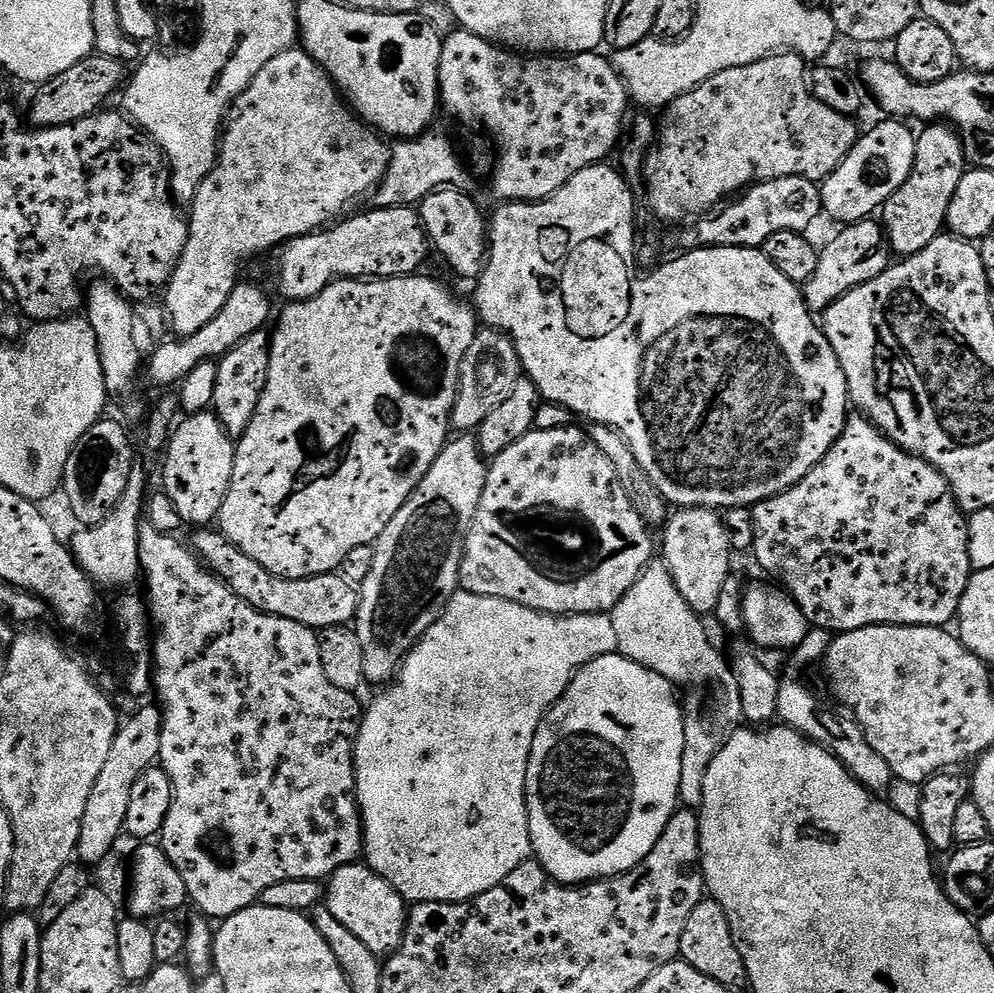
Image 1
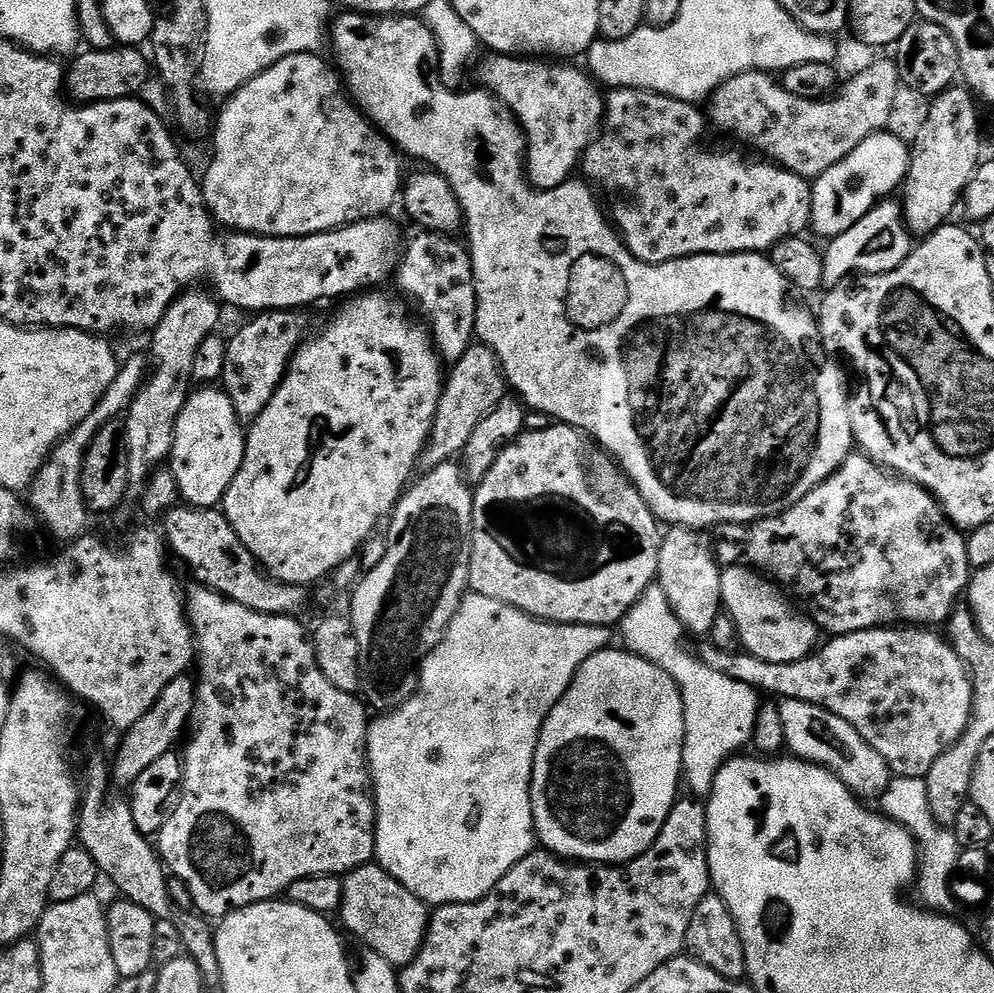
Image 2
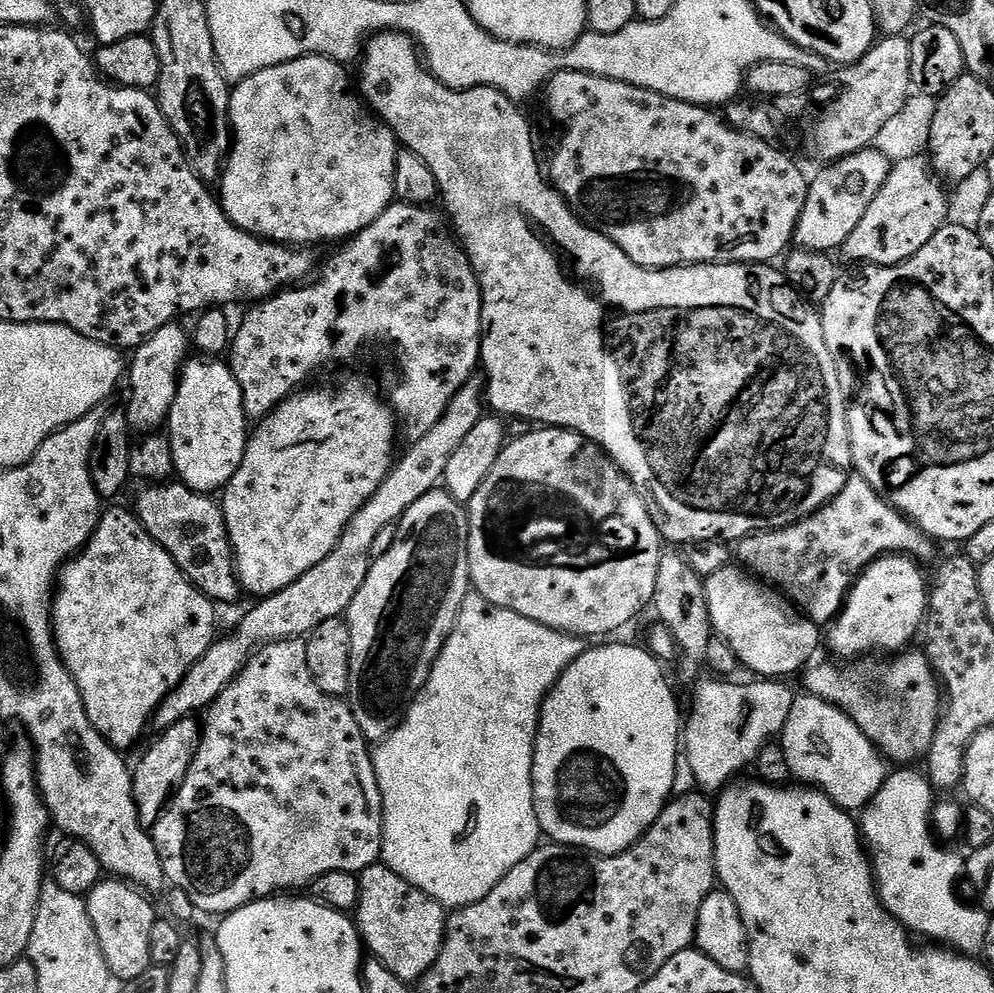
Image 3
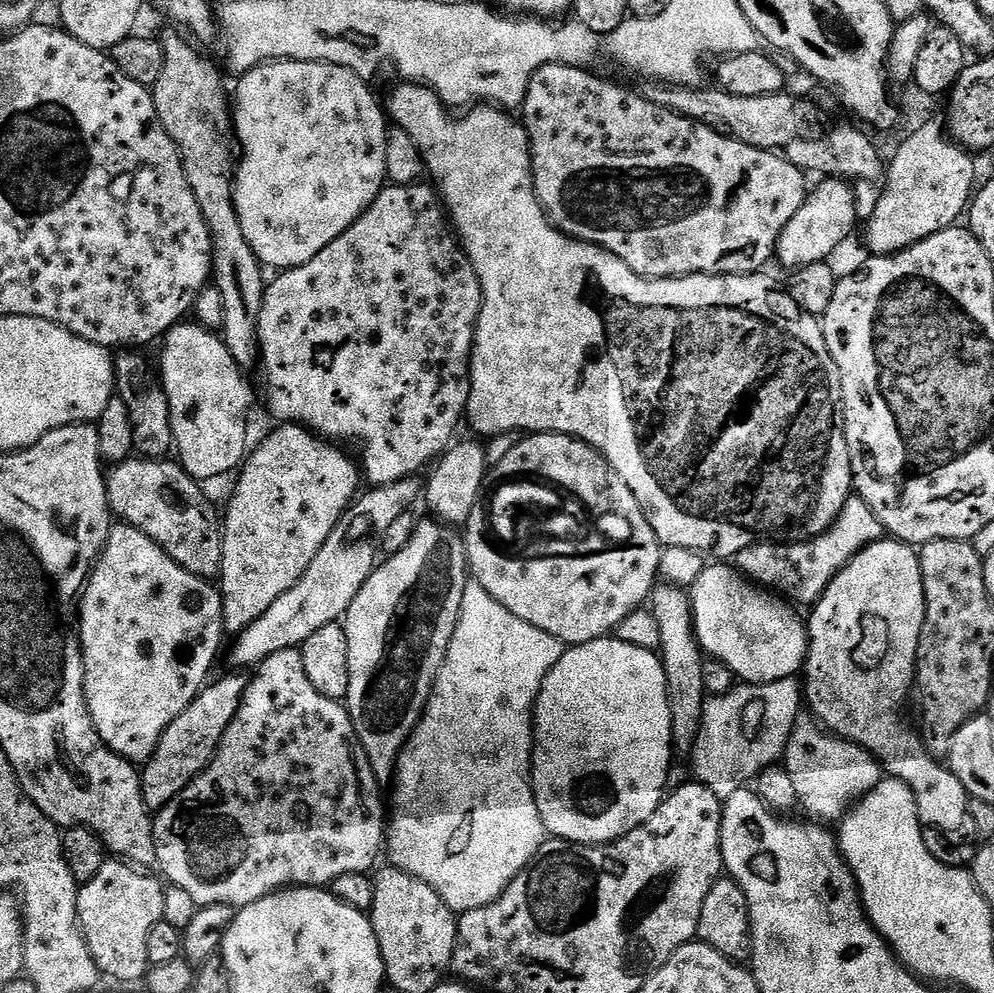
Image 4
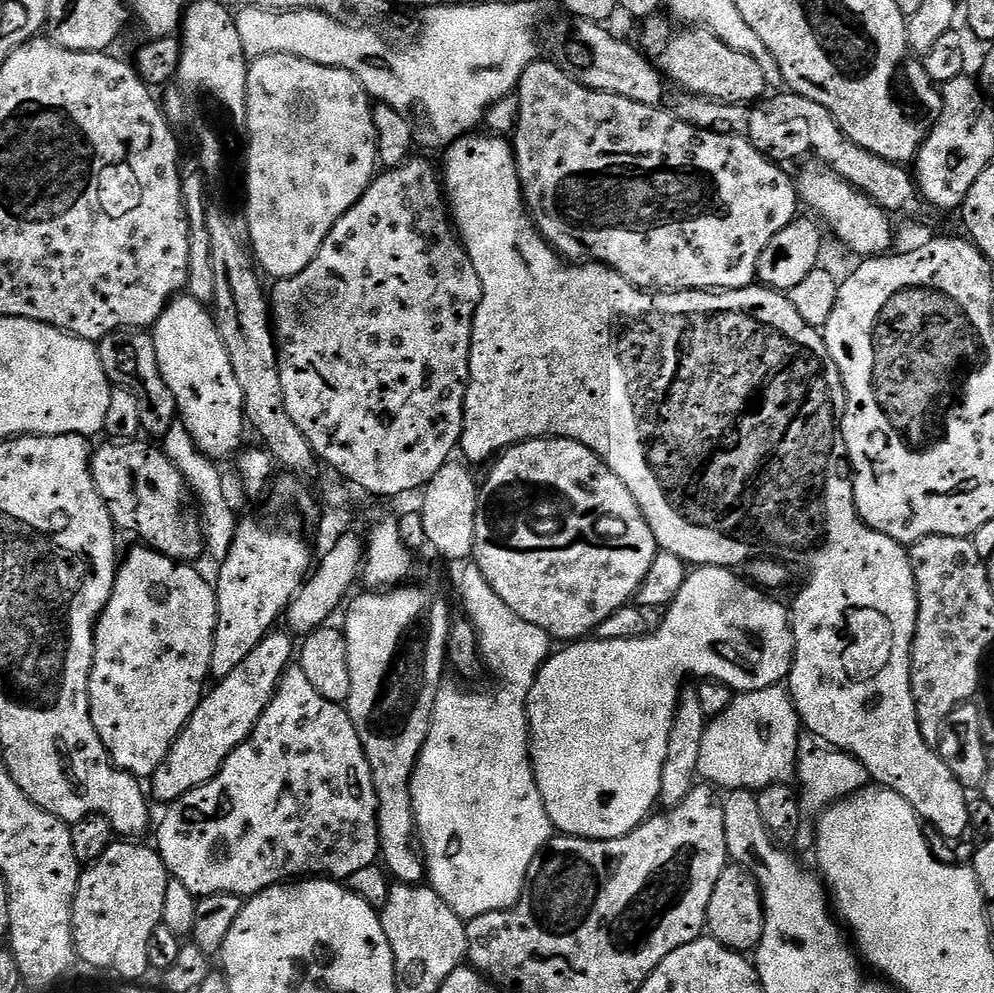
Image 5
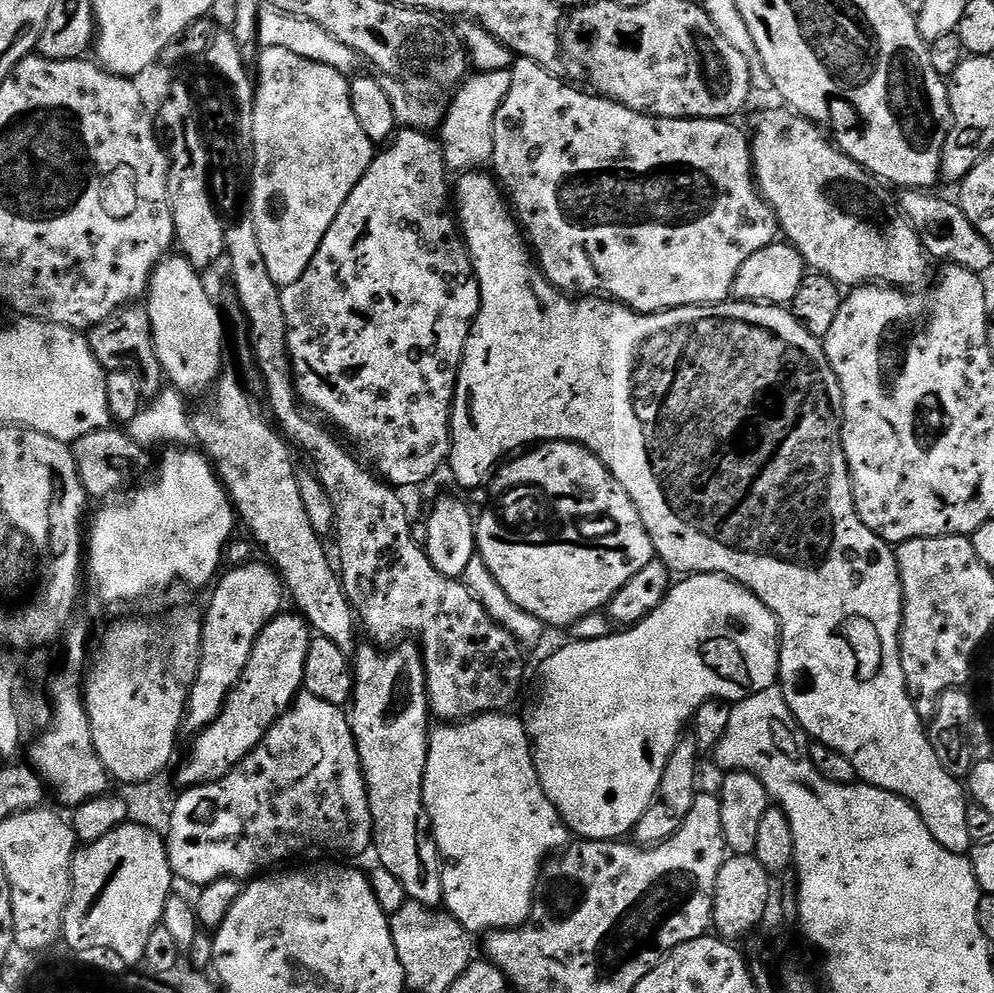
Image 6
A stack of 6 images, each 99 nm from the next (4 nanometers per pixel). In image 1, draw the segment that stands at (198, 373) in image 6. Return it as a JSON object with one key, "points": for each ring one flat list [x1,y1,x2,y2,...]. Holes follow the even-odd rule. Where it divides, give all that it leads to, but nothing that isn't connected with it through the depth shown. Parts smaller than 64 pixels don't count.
{"points":[[215,412,185,415,175,425,164,458,162,490,174,502,181,521,185,525,196,524,192,526,211,525,208,523,219,517,222,502,228,497,236,461,236,444]]}

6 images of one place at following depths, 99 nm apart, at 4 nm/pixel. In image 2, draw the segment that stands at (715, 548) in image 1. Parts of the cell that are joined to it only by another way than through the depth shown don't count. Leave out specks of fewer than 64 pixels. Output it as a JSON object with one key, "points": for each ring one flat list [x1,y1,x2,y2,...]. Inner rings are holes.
{"points":[[673,527,668,537,661,539,656,553,658,586,668,599,685,633,707,637,714,626,714,618,722,614,720,603,721,565,717,564,711,547,700,541,701,533,690,528]]}

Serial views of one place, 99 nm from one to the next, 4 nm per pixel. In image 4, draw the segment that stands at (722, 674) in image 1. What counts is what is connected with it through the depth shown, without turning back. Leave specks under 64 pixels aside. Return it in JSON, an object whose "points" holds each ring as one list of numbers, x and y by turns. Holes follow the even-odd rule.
{"points":[[796,678,769,684,741,683,726,694,705,699,698,742,690,753,695,779,710,786,721,802,728,800,738,786,747,785,747,780,749,783,763,768,773,767,783,757,800,708,802,712,802,684]]}

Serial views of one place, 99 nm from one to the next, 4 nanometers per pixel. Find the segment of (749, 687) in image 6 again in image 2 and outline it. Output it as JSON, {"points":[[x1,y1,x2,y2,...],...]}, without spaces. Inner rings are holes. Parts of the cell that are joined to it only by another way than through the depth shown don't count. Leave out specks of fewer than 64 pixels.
{"points":[[728,566,721,571,720,603,738,630,743,651,759,660,787,664,798,662,811,656,817,647,816,623,802,614,801,609,771,579,765,578,751,567],[605,650,594,654,582,665,576,672,576,677,573,678,572,684,564,691,564,696,553,706,550,714,544,719,544,725,540,731,538,738,538,746,534,754,534,766,532,767,532,813,534,814,534,822,536,823,536,834,539,843,543,845,547,851,569,861,569,862,587,862,597,866,619,866,628,863,629,860,638,858,643,852,649,848,654,842,654,838,658,838,658,834,662,830,662,826,666,822,666,818,670,814,670,810,675,806,678,793,676,791,682,788,682,769,684,767,684,709,680,706,680,692,676,689,676,683,662,671,661,668,650,663,648,660,643,660,641,656,637,656,627,650,619,650,620,652,612,652,613,650]]}

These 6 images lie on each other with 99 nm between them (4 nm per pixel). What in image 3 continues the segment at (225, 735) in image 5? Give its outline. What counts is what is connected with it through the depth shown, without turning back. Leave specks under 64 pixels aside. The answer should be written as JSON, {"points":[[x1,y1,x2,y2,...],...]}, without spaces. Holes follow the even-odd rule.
{"points":[[189,718,174,722,165,732,159,733,156,741,144,752,144,757,132,768,132,797,134,806,138,810,140,825,152,829,158,822,161,812,171,801,180,783,186,778,190,770,190,762,194,758,196,748,200,745,202,731,199,723]]}

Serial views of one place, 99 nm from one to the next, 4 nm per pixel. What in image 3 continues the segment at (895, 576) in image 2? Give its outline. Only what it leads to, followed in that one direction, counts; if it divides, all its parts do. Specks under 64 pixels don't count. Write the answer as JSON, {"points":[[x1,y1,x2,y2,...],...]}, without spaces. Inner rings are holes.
{"points":[[853,474,836,497,829,504,823,504,813,516,773,532,755,532,753,536,745,536,735,545,734,556,749,573,783,593,809,620,818,626,828,626,844,607,844,600,856,577,879,556,899,554,910,556,917,562,925,562,932,556,932,547,934,541,931,536,927,536,896,508,891,508,872,489,870,482,866,482,859,474]]}

